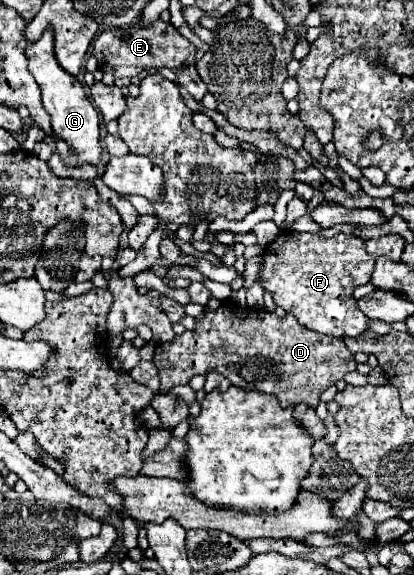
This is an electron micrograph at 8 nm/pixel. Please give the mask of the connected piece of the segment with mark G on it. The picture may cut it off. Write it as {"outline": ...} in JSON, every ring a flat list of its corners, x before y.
{"outline":[[46,31,38,43,32,43,26,47,28,67,34,75,36,83,42,89,42,103,46,111,50,113,50,125,54,131,54,137,62,143,56,145,62,161,70,167,82,167,86,163,98,165,102,155,102,143,100,143,100,115,86,97,84,85,72,77,70,73,62,71,58,61,54,59,54,35,52,31]]}

